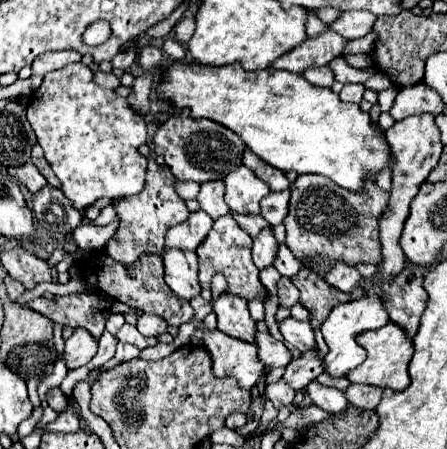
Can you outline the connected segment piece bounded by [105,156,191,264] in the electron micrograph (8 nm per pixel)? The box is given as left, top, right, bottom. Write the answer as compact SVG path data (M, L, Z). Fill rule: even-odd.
M149 158L149 166L147 166L147 182L145 182L145 190L135 194L135 196L127 196L121 198L115 204L115 212L119 216L119 226L115 230L115 236L107 242L105 246L105 254L121 264L131 264L135 262L141 254L151 252L151 254L163 254L163 244L165 244L165 232L171 226L177 226L181 222L185 222L189 218L189 210L185 206L185 200L175 192L175 182L177 178L171 174L169 166L157 166L155 158Z

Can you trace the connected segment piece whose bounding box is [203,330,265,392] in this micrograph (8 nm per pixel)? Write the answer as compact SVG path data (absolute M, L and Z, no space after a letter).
M215 330L205 332L205 348L213 360L213 374L217 378L235 378L239 388L251 392L265 376L265 364L257 358L257 346L241 340L227 338L227 334Z

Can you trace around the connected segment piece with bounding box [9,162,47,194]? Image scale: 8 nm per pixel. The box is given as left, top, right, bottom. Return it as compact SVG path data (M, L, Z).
M25 164L25 166L17 166L17 168L9 168L9 174L13 176L13 178L17 178L23 186L27 186L27 190L29 192L37 192L37 190L41 190L45 184L47 184L47 180L43 178L43 174L35 168L35 164Z

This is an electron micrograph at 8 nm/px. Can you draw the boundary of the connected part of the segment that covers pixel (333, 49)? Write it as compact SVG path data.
M327 30L321 36L317 36L315 40L307 38L299 46L299 50L289 50L289 54L283 54L281 58L277 58L277 62L273 62L273 66L277 70L303 74L307 68L325 66L333 58L341 56L341 52L347 46L347 42L349 40L343 38L341 34L337 34L333 30Z

